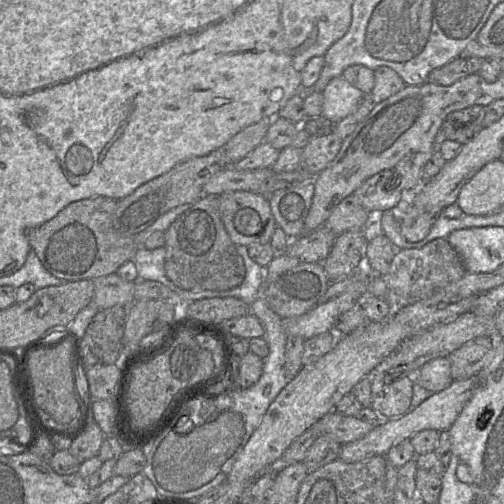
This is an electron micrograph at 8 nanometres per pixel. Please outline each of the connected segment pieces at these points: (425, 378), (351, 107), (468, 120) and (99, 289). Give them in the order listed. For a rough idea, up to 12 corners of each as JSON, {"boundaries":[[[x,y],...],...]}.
{"boundaries":[[[449,358],[423,364],[413,379],[432,393],[453,382]],[[342,76],[322,94],[322,115],[337,123],[365,96]],[[473,105],[449,113],[441,126],[460,144],[483,128],[484,109]],[[116,273],[96,278],[98,309],[130,306],[135,282]]]}

